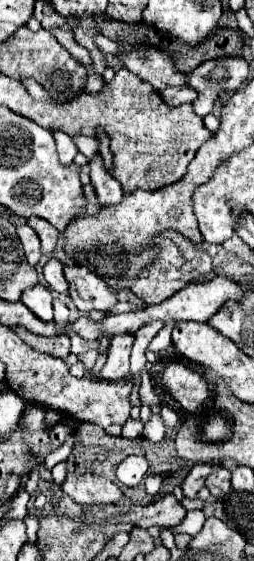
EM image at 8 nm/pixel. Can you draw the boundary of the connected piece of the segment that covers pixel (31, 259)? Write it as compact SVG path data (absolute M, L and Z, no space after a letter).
M24 225L24 227L16 227L16 233L18 233L18 237L20 237L22 245L24 245L24 253L26 253L28 263L36 265L40 261L40 257L42 257L40 239L38 239L36 231L32 231L28 225Z

